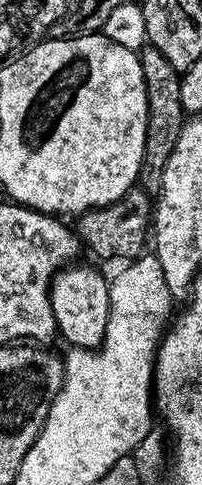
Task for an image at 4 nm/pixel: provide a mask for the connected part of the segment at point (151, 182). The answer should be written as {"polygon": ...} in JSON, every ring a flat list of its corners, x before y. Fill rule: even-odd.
{"polygon":[[147,43,140,49,140,65,142,78,146,86,146,142,142,154,142,166,138,177,139,187,149,194,159,193,162,186,162,174,166,170,166,162,170,162,170,154,174,154,174,146,178,146,178,134,186,123,186,113,182,106,181,73,170,66,170,62,153,44]]}

